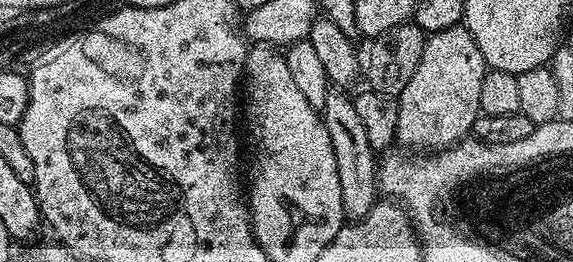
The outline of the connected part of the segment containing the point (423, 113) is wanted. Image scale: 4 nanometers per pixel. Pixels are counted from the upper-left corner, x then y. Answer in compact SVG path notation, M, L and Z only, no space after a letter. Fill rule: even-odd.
M465 25L450 26L447 30L431 33L414 75L396 98L397 137L415 142L418 146L435 142L441 148L465 139L480 117L480 92L487 73L488 67L480 48Z

